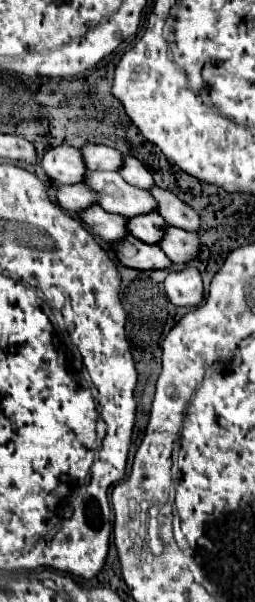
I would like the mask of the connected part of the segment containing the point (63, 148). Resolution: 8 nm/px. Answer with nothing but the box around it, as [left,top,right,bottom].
[41,145,89,185]

